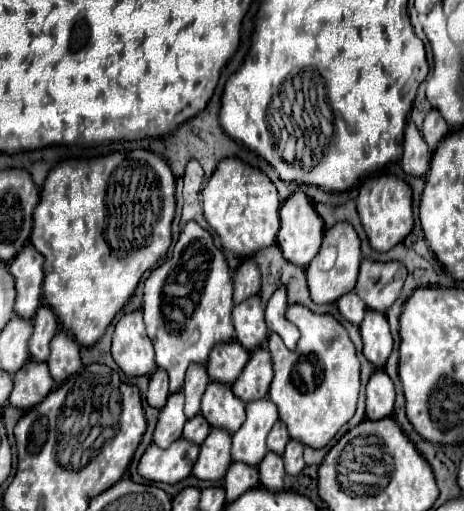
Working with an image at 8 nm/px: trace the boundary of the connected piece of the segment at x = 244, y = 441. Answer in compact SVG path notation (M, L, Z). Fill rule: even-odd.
M268 397L248 401L244 425L232 433L232 461L244 461L256 467L268 453L266 437L276 419L276 405Z

